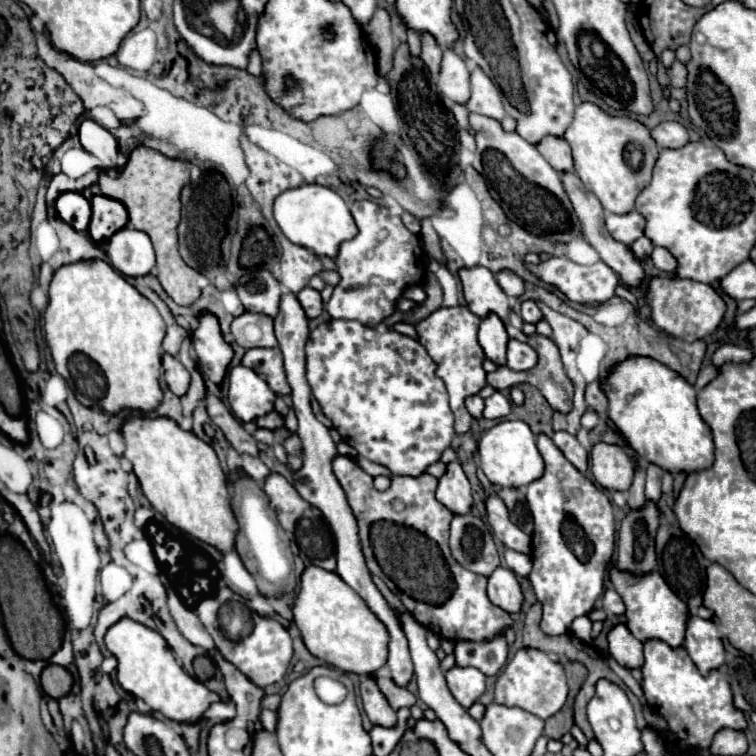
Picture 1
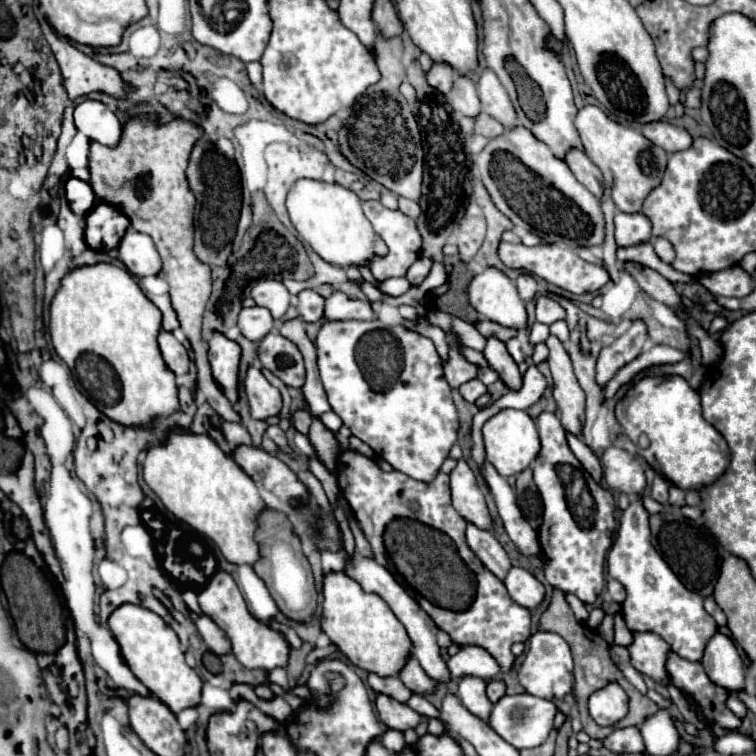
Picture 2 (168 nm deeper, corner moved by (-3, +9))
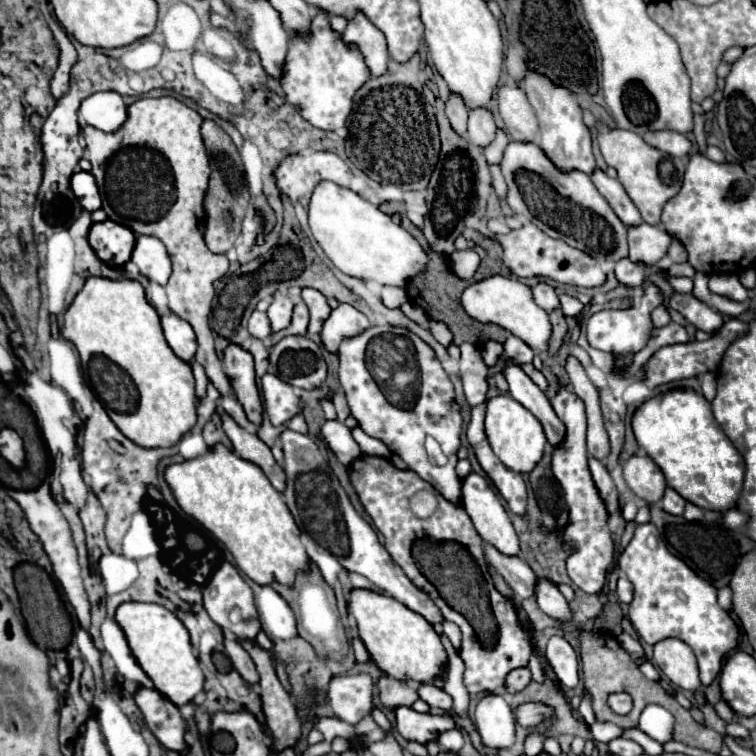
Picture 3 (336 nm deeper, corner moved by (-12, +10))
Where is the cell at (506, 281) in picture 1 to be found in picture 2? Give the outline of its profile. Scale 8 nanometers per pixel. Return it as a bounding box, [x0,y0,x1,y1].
[515,273,537,301]

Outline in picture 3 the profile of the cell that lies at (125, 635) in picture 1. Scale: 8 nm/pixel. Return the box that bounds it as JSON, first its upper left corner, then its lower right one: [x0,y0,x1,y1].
[116,602,204,706]

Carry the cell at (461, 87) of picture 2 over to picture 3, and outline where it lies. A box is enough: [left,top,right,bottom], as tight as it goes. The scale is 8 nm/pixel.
[468,108,496,148]

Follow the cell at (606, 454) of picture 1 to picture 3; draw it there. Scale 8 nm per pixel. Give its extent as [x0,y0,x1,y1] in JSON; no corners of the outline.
[624,454,666,504]

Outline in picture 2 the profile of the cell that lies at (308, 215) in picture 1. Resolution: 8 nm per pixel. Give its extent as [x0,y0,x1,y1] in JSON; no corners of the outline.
[287,179,387,265]

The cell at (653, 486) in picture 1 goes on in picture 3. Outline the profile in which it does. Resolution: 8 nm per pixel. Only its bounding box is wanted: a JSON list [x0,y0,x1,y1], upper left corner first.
[662,488,686,516]

